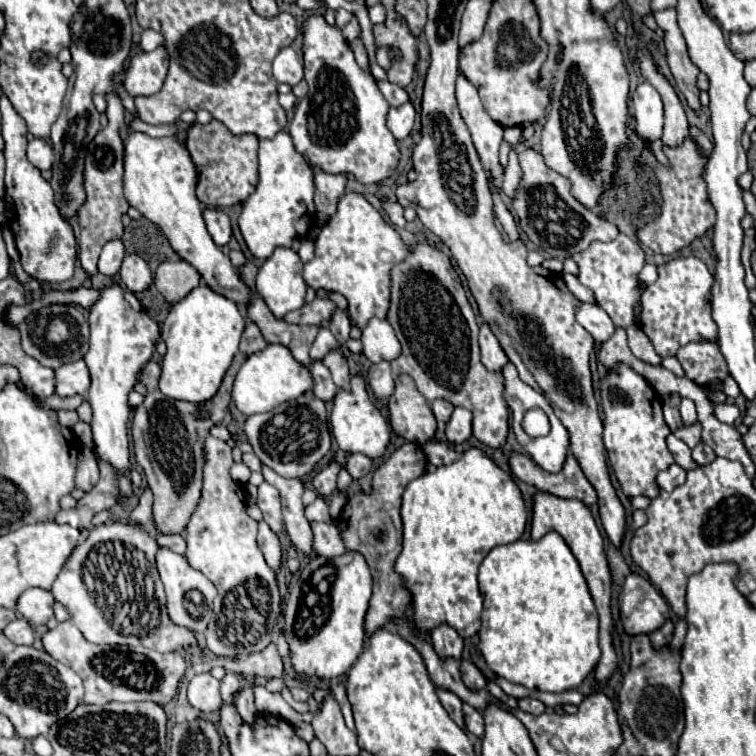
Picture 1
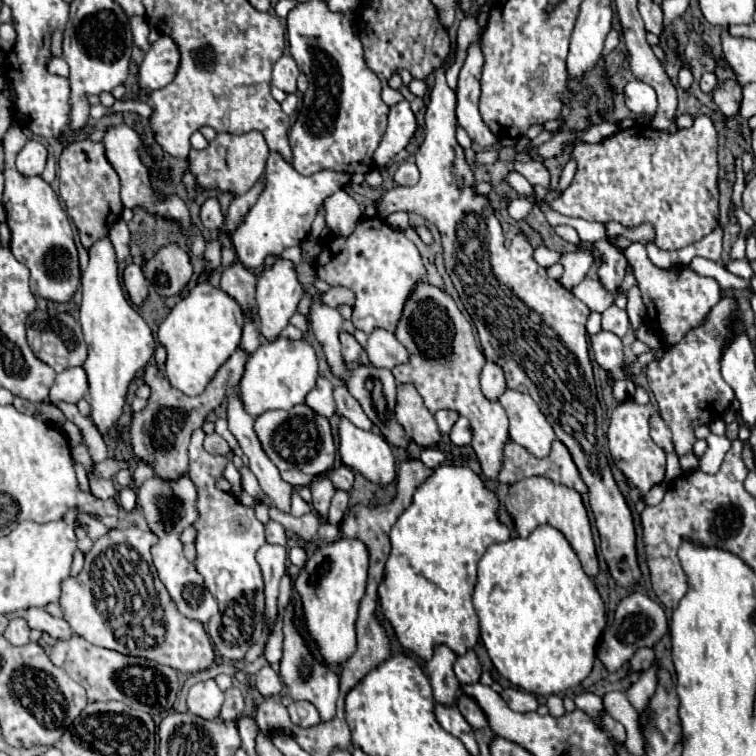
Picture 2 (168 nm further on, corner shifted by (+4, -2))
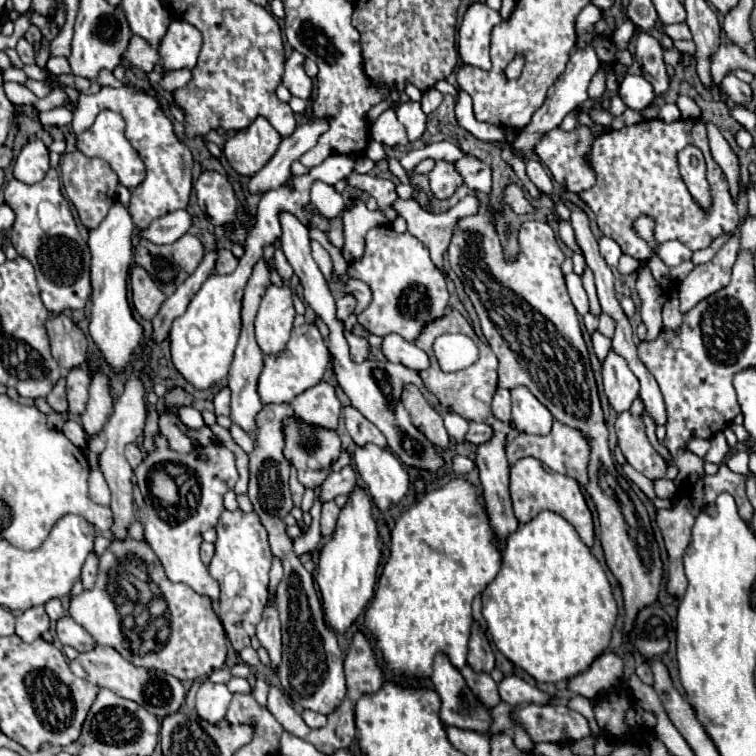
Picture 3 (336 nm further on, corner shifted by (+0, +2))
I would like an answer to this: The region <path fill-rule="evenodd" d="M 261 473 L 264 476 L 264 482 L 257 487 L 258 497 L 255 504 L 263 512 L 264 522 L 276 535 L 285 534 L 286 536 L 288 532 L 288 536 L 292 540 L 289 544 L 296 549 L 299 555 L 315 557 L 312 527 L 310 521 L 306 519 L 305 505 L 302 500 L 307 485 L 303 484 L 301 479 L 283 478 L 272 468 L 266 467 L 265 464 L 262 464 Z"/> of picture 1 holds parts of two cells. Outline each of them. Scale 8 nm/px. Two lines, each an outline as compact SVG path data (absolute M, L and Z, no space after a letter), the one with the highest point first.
M262 464L264 481L278 490L281 499L281 510L284 521L284 534L290 536L290 546L296 549L299 555L315 557L313 552L313 535L310 521L306 519L303 493L306 484L301 479L283 478L270 467Z
M262 482L257 487L256 506L263 512L264 522L276 535L284 534L284 521L281 510L281 499L278 490L268 482Z

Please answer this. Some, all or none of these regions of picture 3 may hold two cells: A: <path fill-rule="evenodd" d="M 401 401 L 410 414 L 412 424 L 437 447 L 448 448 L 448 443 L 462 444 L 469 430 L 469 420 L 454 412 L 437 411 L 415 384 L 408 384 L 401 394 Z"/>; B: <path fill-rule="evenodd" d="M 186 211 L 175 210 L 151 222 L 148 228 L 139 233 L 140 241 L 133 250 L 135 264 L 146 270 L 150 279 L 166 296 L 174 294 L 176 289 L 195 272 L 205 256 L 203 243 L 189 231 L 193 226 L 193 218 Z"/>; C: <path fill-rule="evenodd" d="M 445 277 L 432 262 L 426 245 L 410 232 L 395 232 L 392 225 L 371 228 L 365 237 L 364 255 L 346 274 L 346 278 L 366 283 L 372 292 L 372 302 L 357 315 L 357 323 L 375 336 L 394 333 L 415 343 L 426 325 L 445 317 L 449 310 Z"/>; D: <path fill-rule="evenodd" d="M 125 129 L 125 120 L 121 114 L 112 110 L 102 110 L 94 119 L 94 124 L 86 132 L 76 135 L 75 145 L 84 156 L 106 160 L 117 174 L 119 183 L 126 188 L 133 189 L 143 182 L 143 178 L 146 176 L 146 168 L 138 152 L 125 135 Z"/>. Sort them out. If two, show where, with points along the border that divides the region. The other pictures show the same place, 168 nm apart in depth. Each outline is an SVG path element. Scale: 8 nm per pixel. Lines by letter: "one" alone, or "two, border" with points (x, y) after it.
A: two, border (442, 413), (445, 430), (452, 441)
B: two, border (189, 232), (166, 244), (154, 243), (146, 237), (140, 237)
C: one
D: one

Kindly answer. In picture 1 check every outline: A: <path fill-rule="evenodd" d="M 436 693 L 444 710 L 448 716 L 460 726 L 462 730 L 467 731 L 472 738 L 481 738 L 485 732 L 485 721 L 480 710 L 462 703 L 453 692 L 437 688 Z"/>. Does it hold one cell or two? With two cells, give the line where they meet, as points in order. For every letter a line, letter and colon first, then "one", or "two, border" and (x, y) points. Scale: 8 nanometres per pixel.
A: two, border (463, 703), (462, 714), (466, 730)

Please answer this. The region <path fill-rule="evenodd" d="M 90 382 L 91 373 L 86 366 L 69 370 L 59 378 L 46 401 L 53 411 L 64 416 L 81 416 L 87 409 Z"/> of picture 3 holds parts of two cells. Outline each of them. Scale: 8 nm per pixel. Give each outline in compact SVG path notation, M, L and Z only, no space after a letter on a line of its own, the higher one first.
M86 366L78 367L65 372L64 377L67 381L68 413L81 416L87 409L91 373Z
M65 377L59 378L50 394L46 397L46 401L53 408L53 411L58 412L64 416L68 415L68 402L67 402L67 381Z

